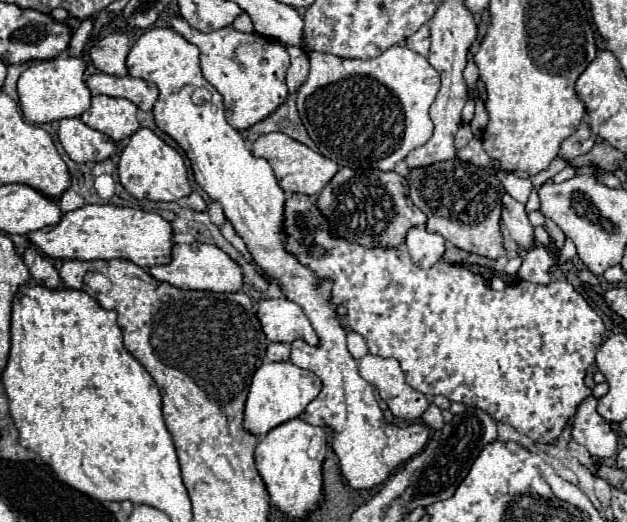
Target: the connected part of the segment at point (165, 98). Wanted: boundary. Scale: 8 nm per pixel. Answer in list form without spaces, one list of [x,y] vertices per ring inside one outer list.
[[[156,27],[148,29],[132,45],[126,65],[132,77],[158,85],[160,97],[154,105],[156,125],[186,151],[196,183],[212,199],[222,203],[226,219],[232,221],[236,233],[244,239],[256,265],[268,279],[278,283],[286,297],[298,303],[312,321],[320,345],[310,347],[304,341],[294,341],[290,357],[296,367],[314,371],[322,381],[320,395],[306,407],[302,419],[310,425],[334,429],[332,451],[338,455],[340,469],[352,489],[376,487],[394,473],[394,465],[402,465],[424,449],[430,435],[428,427],[414,423],[400,429],[384,421],[382,409],[374,397],[374,387],[358,375],[358,363],[346,349],[346,331],[340,327],[336,311],[328,303],[332,283],[318,281],[308,267],[300,265],[282,249],[282,203],[286,201],[286,195],[268,161],[254,157],[246,149],[244,137],[228,125],[222,95],[202,77],[198,55],[198,47],[188,43],[182,35],[174,33],[170,27]]]

